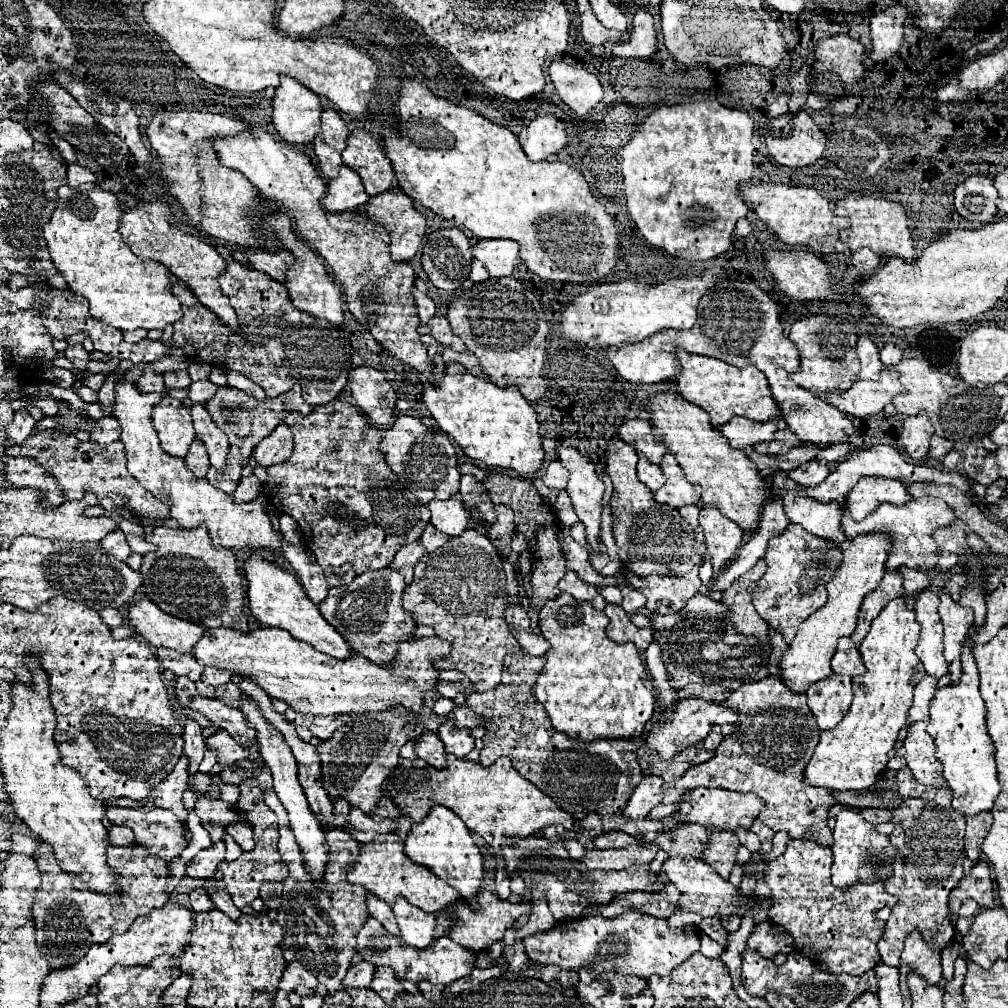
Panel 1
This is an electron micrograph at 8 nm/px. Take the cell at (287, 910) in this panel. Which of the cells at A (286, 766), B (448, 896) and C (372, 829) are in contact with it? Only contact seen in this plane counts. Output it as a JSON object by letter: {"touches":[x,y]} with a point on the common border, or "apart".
{"A":{"touches":[299,846]},"B":{"touches":[351,869]},"C":{"touches":[351,836]}}

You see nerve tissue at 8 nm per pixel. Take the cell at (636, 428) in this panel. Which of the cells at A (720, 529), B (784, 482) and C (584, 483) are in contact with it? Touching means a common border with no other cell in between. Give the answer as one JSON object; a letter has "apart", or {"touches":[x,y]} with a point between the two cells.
{"A":"apart","B":"apart","C":"apart"}

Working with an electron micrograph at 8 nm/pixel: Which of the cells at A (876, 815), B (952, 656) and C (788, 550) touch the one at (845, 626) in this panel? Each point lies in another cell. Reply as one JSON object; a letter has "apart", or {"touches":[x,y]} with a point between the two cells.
{"A":"apart","B":"apart","C":{"touches":[826,596]}}

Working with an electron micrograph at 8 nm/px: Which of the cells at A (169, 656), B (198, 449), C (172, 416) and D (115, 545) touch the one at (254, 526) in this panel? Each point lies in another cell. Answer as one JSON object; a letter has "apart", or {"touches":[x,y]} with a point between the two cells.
{"A":"apart","B":{"touches":[191,470]},"C":{"touches":[158,435]},"D":"apart"}

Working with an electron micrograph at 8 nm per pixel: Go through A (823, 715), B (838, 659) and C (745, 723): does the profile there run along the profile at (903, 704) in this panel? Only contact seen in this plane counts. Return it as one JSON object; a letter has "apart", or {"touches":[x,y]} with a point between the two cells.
{"A":{"touches":[845,712]},"B":{"touches":[863,663]},"C":{"touches":[807,764]}}

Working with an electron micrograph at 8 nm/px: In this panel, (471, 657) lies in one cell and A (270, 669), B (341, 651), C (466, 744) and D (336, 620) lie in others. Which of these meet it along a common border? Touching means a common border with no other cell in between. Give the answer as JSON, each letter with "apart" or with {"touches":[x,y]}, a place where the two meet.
{"A":{"touches":[447,654]},"B":"apart","C":"apart","D":{"touches":[406,609]}}

